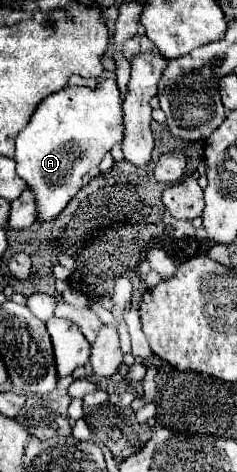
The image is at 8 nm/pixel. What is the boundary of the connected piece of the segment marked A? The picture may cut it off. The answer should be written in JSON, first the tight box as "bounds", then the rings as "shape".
{"bounds":[16,79,122,223],"shape":[[[102,79],[98,89],[88,89],[88,87],[66,87],[58,93],[48,95],[34,111],[26,127],[18,133],[16,137],[16,171],[18,175],[26,181],[28,189],[34,193],[36,201],[36,221],[44,223],[48,219],[54,219],[66,205],[68,201],[78,193],[82,187],[82,177],[96,167],[102,157],[116,145],[122,143],[122,99],[120,91],[116,87],[116,79]]]}

